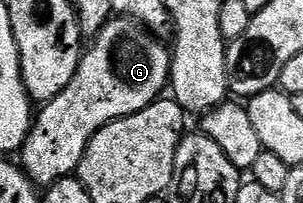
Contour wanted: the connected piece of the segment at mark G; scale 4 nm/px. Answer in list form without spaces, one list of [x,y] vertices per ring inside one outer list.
[[[114,16],[113,20],[107,23],[107,27],[103,27],[101,34],[92,38],[90,45],[93,46],[90,49],[88,46],[82,52],[81,62],[71,83],[67,83],[67,87],[63,87],[63,91],[59,91],[55,99],[44,102],[40,106],[27,139],[19,150],[19,164],[34,185],[48,187],[54,185],[59,179],[74,176],[87,151],[87,143],[91,143],[93,136],[102,127],[143,111],[164,94],[161,92],[166,92],[173,58],[170,46],[164,45],[161,40],[160,36],[150,33],[140,22],[133,21],[130,17],[119,16]]]

